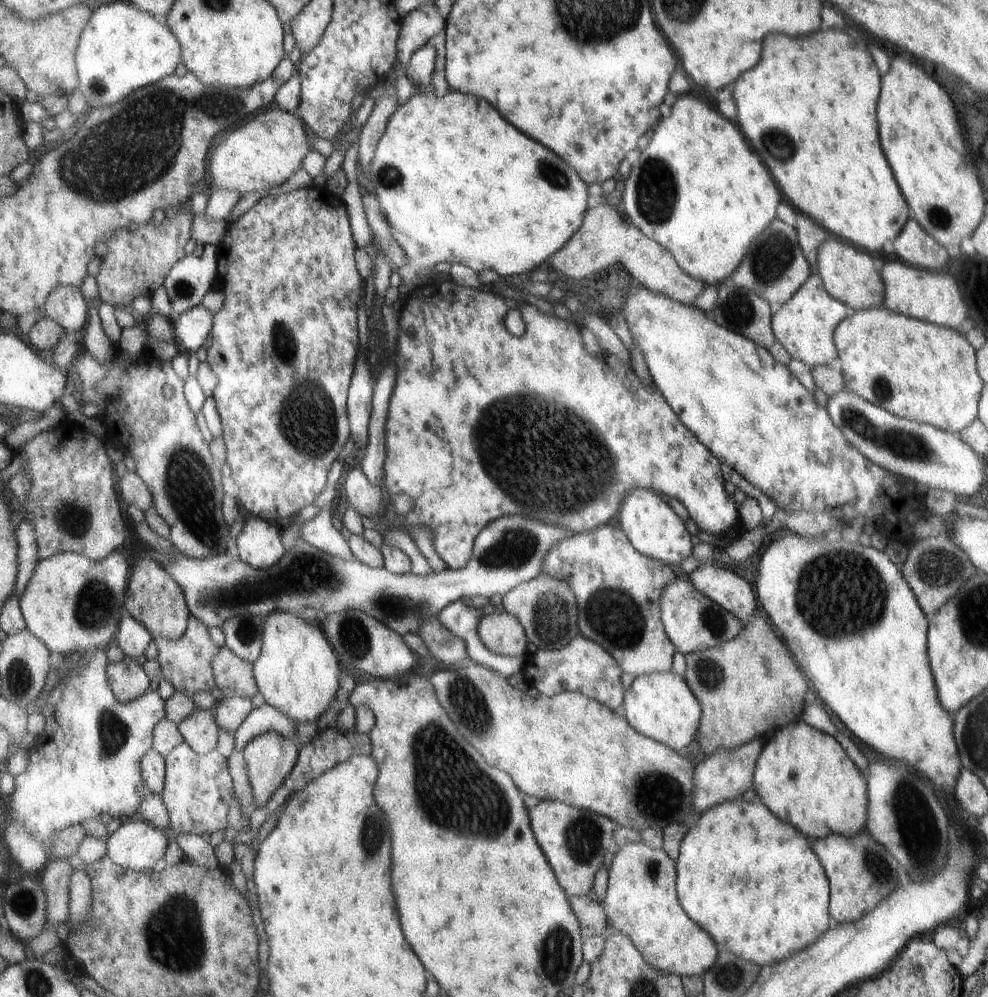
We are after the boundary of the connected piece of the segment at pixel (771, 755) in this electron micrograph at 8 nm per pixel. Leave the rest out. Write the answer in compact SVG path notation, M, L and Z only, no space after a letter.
M802 720L778 729L774 737L762 747L756 763L754 782L753 789L766 808L782 822L792 824L810 840L821 839L829 834L850 838L866 831L868 790L860 770L852 764L844 748L833 736L808 726Z

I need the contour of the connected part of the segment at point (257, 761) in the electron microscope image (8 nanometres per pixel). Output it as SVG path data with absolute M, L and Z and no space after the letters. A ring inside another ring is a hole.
M269 732L253 740L245 750L247 770L251 779L251 786L255 795L253 809L262 808L270 804L272 797L287 783L290 775L299 763L301 747L287 736L279 732Z

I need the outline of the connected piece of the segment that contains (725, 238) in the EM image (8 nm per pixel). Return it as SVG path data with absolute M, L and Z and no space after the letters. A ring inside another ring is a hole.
M692 94L679 95L678 97L677 103L672 108L672 114L660 120L649 147L641 153L639 162L632 166L623 196L624 215L627 219L630 218L646 236L660 241L668 250L671 250L679 261L680 266L688 274L691 274L698 280L704 281L704 284L714 287L730 280L731 276L735 274L736 268L743 262L744 256L748 254L748 248L766 230L766 226L774 218L777 218L777 208L780 201L782 201L782 196L780 195L780 190L776 188L777 184L774 184L774 180L770 178L768 170L762 166L758 154L752 150L752 146L746 142L746 138L740 134L740 130L734 124L730 124L724 116L720 116L718 112L714 112L712 108L708 108L700 98L696 98Z

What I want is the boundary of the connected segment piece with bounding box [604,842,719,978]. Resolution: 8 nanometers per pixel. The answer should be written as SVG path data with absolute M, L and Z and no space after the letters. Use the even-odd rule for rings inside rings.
M645 842L628 843L616 851L610 868L610 888L604 902L609 916L608 936L626 934L638 946L644 958L656 970L680 977L701 977L715 966L719 958L718 945L715 940L684 910L678 892L679 868L677 861L666 852L666 849L655 849Z

